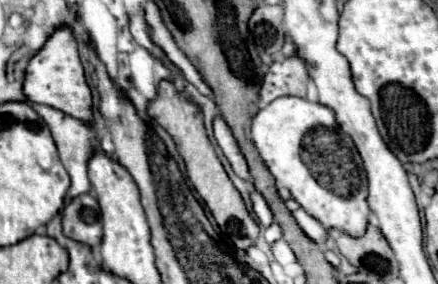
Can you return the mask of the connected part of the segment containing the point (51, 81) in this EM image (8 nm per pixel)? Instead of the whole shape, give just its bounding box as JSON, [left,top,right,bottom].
[23,24,93,124]

